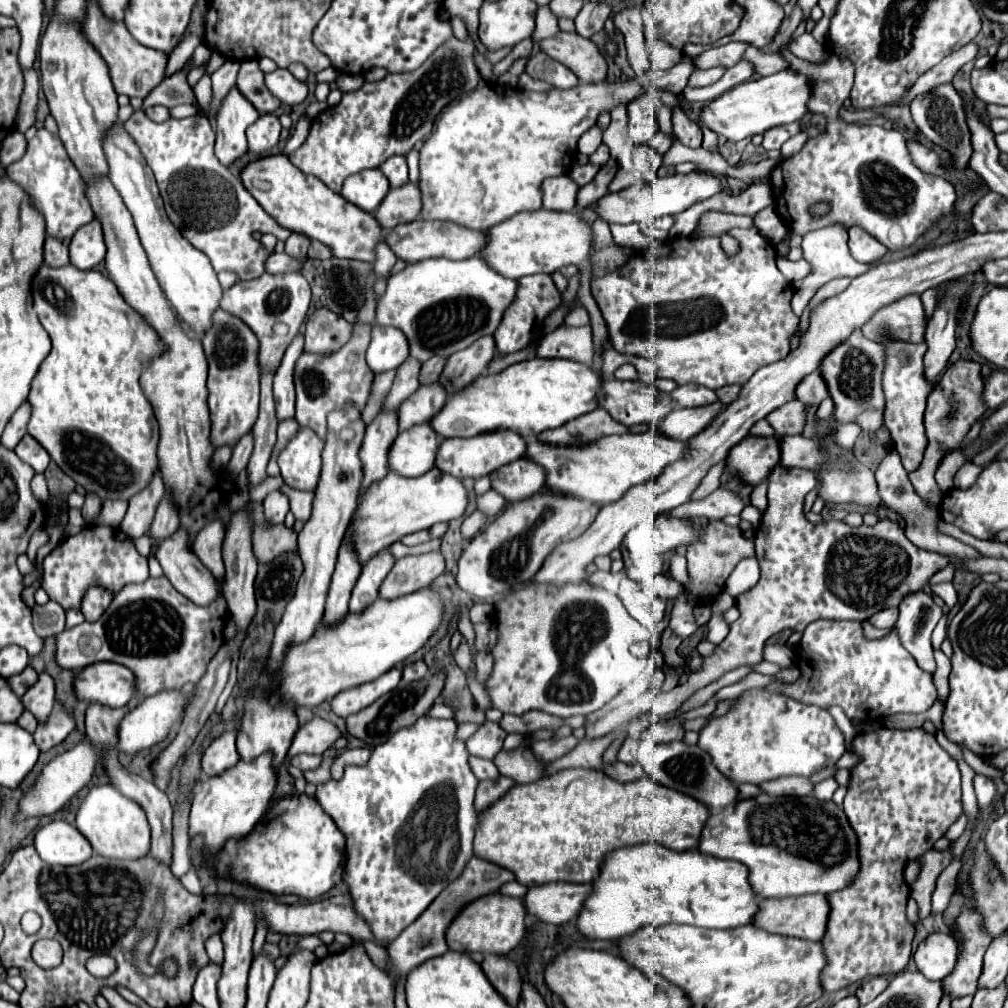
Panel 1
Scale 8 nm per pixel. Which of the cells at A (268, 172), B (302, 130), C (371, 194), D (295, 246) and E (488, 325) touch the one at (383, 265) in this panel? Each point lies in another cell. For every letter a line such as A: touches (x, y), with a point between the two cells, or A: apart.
A: touches (375, 249)
B: apart
C: apart
D: apart
E: touches (385, 283)

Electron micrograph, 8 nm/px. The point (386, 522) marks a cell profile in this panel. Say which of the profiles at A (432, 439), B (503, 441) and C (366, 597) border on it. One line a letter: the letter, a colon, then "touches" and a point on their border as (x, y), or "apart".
A: touches (411, 476)
B: touches (449, 474)
C: touches (374, 555)

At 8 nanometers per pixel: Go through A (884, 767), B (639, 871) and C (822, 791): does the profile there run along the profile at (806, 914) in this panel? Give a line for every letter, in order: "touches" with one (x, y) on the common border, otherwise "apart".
A: touches (826, 918)
B: touches (756, 910)
C: apart

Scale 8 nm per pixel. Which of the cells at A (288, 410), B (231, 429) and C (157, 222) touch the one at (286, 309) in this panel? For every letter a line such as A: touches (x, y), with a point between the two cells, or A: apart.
A: touches (284, 351)
B: touches (252, 331)
C: touches (220, 298)

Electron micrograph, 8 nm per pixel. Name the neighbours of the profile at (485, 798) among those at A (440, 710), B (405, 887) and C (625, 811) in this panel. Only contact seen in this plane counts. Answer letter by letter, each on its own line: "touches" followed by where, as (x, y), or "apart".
A: apart
B: touches (474, 798)
C: touches (496, 800)

